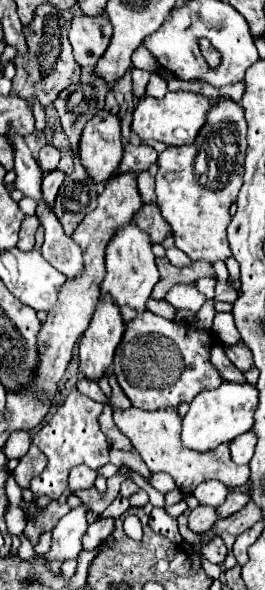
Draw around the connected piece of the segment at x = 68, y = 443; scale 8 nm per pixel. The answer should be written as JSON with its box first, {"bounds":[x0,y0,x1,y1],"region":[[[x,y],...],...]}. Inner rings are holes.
{"bounds":[30,390,110,500],"region":[[[72,390],[66,396],[64,404],[54,412],[52,420],[48,424],[44,424],[40,428],[40,432],[34,434],[32,442],[48,458],[48,466],[44,468],[44,472],[30,482],[30,490],[34,494],[42,494],[42,496],[48,496],[50,500],[58,500],[66,488],[68,474],[74,466],[86,464],[88,468],[98,470],[110,462],[108,460],[110,446],[106,442],[106,436],[100,430],[100,424],[98,424],[98,416],[102,414],[102,408],[104,408],[104,404],[90,400],[88,396],[80,394],[78,390]]]}

